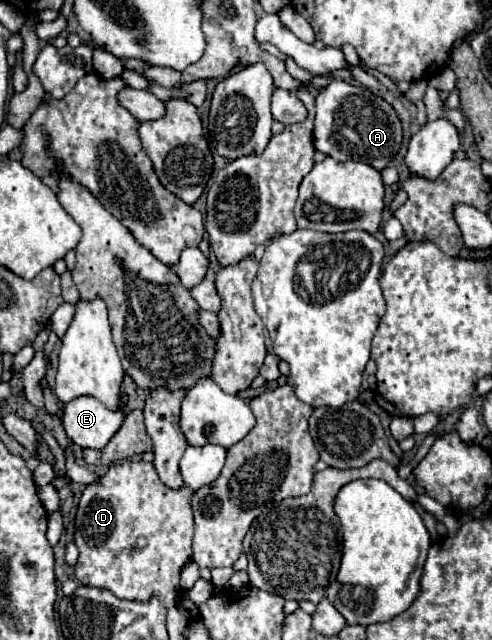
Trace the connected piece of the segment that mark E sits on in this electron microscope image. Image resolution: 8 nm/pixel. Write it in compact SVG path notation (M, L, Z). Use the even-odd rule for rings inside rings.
M78 397L64 407L62 425L68 439L78 447L102 449L126 419L124 401L118 409L108 409L94 397Z

